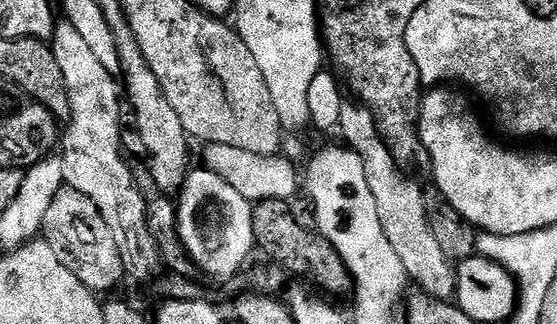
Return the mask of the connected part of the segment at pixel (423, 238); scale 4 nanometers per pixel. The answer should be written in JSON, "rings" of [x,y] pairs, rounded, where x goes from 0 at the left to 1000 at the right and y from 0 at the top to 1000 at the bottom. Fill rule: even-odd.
{"rings":[[[618,312],[612,324],[612,373],[607,414],[616,417],[614,438],[639,466],[655,509],[655,559],[662,559],[662,586],[670,593],[670,623],[677,630],[677,670],[684,670],[684,707],[691,707],[691,731],[698,731],[698,756],[720,793],[720,818],[727,818],[731,858],[745,873],[754,901],[774,910],[781,923],[817,923],[819,827],[811,802],[792,781],[792,756],[785,756],[785,731],[777,731],[770,636],[759,617],[759,590],[745,552],[724,543],[725,519],[706,485],[695,457],[695,438],[680,404],[664,336],[643,312]]]}

